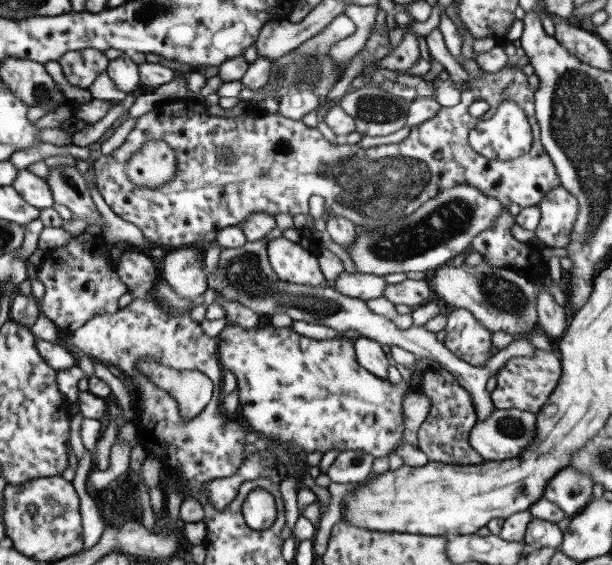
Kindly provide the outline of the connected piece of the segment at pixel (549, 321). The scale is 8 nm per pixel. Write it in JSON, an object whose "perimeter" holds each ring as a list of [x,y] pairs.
{"perimeter":[[[538,291],[537,314],[539,314],[539,330],[547,337],[561,339],[567,327],[567,310],[556,304],[553,296]]]}

